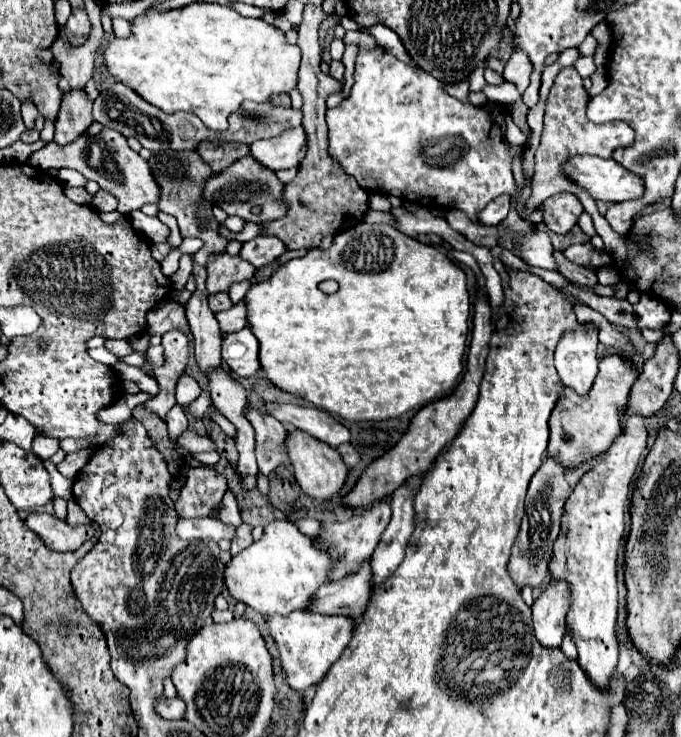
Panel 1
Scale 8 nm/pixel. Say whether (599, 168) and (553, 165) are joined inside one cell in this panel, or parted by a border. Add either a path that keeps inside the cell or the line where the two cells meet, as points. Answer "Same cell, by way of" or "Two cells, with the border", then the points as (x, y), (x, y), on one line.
Two cells, with the border (597, 202), (579, 184), (564, 176), (564, 166), (573, 157), (581, 155), (592, 155), (602, 157), (603, 159), (612, 158)

